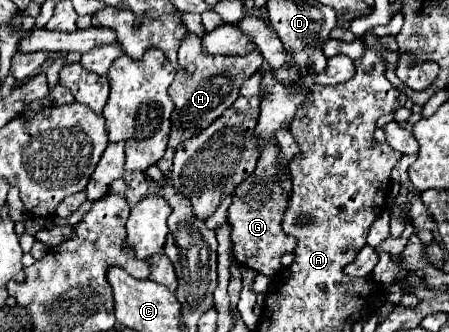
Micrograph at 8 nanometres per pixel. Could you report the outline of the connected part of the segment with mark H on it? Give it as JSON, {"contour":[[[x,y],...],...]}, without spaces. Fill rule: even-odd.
{"contour":[[[187,35],[179,47],[179,61],[187,61],[195,65],[195,71],[189,73],[187,67],[181,67],[175,73],[175,79],[169,87],[169,95],[175,103],[171,113],[171,131],[169,131],[169,147],[177,147],[185,139],[193,137],[195,133],[203,131],[209,123],[213,123],[225,109],[233,105],[239,95],[239,87],[245,79],[259,71],[263,65],[263,57],[259,51],[251,51],[243,57],[229,57],[229,55],[207,55],[201,49],[201,39],[197,35]]]}

